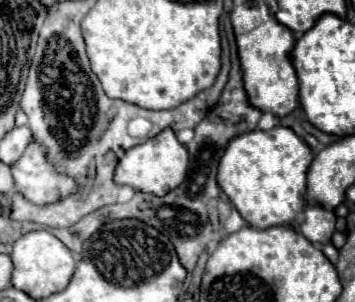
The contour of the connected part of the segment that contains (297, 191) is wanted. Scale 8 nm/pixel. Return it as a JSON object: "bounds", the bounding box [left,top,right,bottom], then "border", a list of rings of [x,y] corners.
{"bounds":[217,125,313,229],"border":[[[277,125],[269,131],[249,131],[235,137],[219,163],[217,181],[241,217],[257,229],[291,223],[305,207],[307,169],[313,161],[311,147],[293,133]]]}

